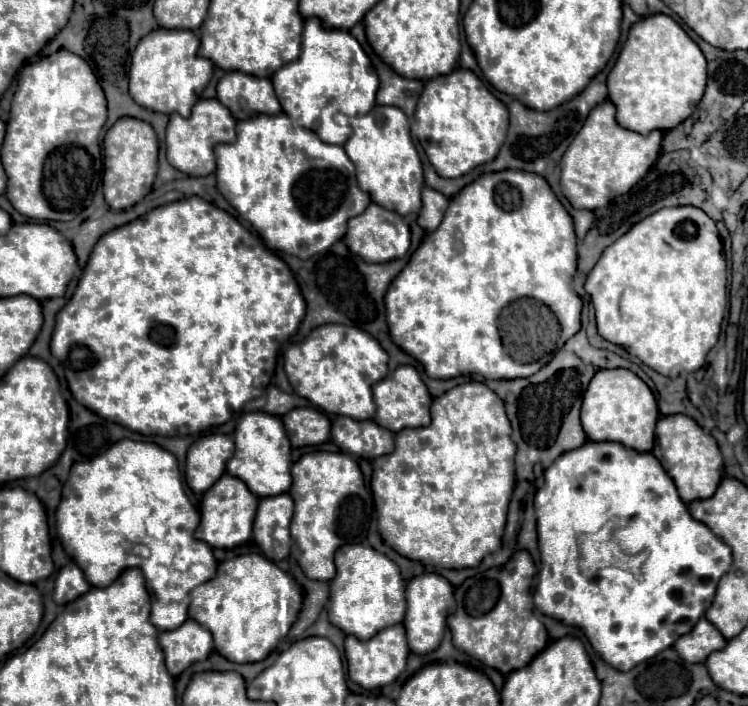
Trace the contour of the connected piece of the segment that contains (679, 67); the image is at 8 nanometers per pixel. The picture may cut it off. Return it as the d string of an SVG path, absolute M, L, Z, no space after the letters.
M650 15L632 25L622 51L608 73L608 99L616 105L616 121L624 129L668 131L688 119L706 87L706 59L688 33L668 15Z

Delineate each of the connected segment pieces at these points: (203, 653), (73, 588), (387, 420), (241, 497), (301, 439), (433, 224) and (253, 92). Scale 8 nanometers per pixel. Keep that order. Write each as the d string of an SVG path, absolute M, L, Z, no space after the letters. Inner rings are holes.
M192 619L174 631L162 631L158 643L164 651L168 673L174 677L192 663L204 661L212 651L212 635Z
M70 563L62 567L56 575L56 587L54 587L54 601L58 605L66 605L68 601L76 601L76 597L84 595L90 589L84 573L80 573L80 567L76 563Z
M400 365L394 373L384 377L382 381L378 381L372 387L372 391L374 391L374 403L376 403L374 421L380 427L386 427L392 433L398 433L400 429L406 429L406 427L428 427L430 425L428 409L430 409L432 397L414 367Z
M224 475L212 489L204 493L202 507L200 507L202 521L196 529L196 539L202 539L210 547L218 547L218 549L234 549L246 543L252 535L256 505L258 505L258 499L248 491L248 487L240 479Z
M312 407L292 409L282 417L292 447L322 445L330 437L330 419Z
M424 187L422 189L422 211L418 215L418 225L426 233L432 233L440 225L446 207L448 207L448 197L444 197L442 193L438 193L430 187Z
M242 71L226 73L218 83L218 101L230 109L234 119L248 119L256 113L280 113L272 81L246 75Z

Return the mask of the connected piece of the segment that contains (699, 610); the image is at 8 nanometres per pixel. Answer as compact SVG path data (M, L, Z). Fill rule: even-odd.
M586 443L558 457L546 469L544 479L534 499L542 559L534 595L538 611L564 625L580 627L594 651L618 671L630 671L638 663L672 647L676 637L690 633L692 625L696 625L696 621L704 617L708 605L712 605L718 579L728 573L732 565L732 551L704 523L690 517L688 507L678 497L676 485L662 465L650 453L638 453L620 443ZM612 521L622 521L616 539L624 553L646 553L638 575L616 567L592 573L580 565L578 537L594 535Z

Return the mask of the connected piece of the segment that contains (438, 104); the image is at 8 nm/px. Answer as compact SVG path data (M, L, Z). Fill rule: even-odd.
M454 69L448 75L426 81L416 107L416 137L440 177L460 177L478 165L490 163L508 129L508 109L468 69Z

